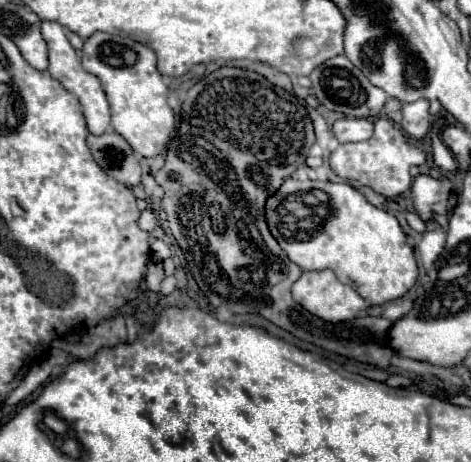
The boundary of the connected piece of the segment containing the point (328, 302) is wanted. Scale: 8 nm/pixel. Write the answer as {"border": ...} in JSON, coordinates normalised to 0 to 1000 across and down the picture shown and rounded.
{"border":[[[690,582],[690,587],[648,587],[639,595],[639,604],[622,617],[622,647],[652,669],[660,682],[699,695],[699,699],[728,699],[728,695],[745,695],[758,686],[762,673],[779,669],[779,652],[749,626],[737,621],[732,613],[724,613],[707,587]]]}

